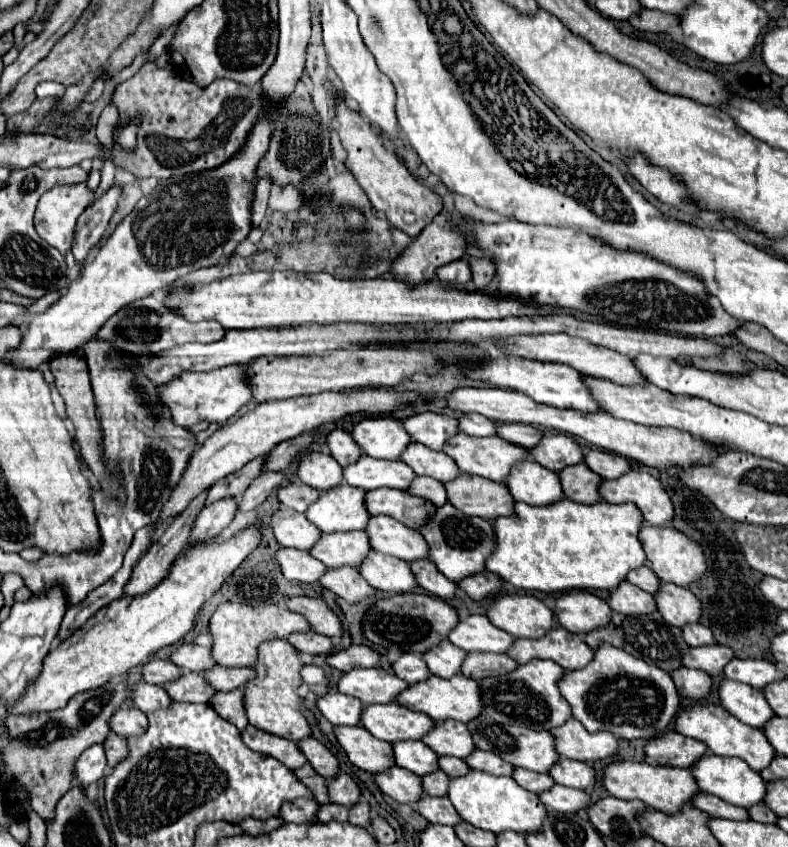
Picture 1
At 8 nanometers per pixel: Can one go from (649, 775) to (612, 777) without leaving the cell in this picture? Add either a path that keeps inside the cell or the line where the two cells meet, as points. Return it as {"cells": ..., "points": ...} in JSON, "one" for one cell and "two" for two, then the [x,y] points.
{"cells":"one","points":[[630,772]]}

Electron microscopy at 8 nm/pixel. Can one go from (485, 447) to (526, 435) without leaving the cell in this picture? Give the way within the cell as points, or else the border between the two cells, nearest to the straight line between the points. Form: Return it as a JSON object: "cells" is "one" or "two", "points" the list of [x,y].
{"cells":"two","points":[[497,435],[500,438],[504,438],[504,440],[507,440],[508,442],[513,442],[515,445],[525,446],[527,449],[530,449]]}

